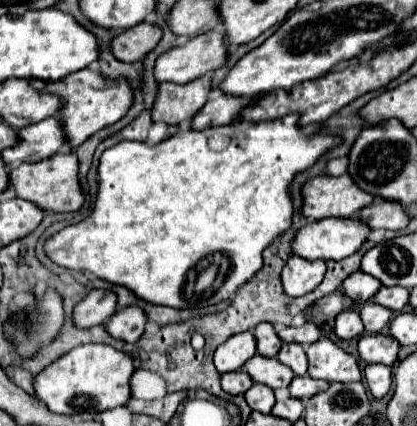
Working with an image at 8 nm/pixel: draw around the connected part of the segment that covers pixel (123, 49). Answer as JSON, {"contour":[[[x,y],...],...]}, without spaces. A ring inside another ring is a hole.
{"contour":[[[140,23],[112,41],[112,51],[120,61],[142,61],[162,39],[162,29],[152,23]]]}

